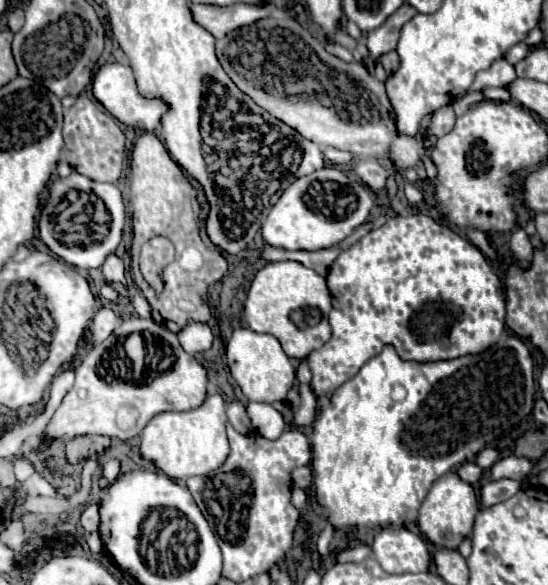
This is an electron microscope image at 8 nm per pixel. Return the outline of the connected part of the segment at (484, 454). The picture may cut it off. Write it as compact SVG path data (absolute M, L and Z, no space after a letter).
M487 447L487 449L483 449L483 451L477 455L477 465L483 467L483 469L489 469L497 459L499 459L499 449Z

